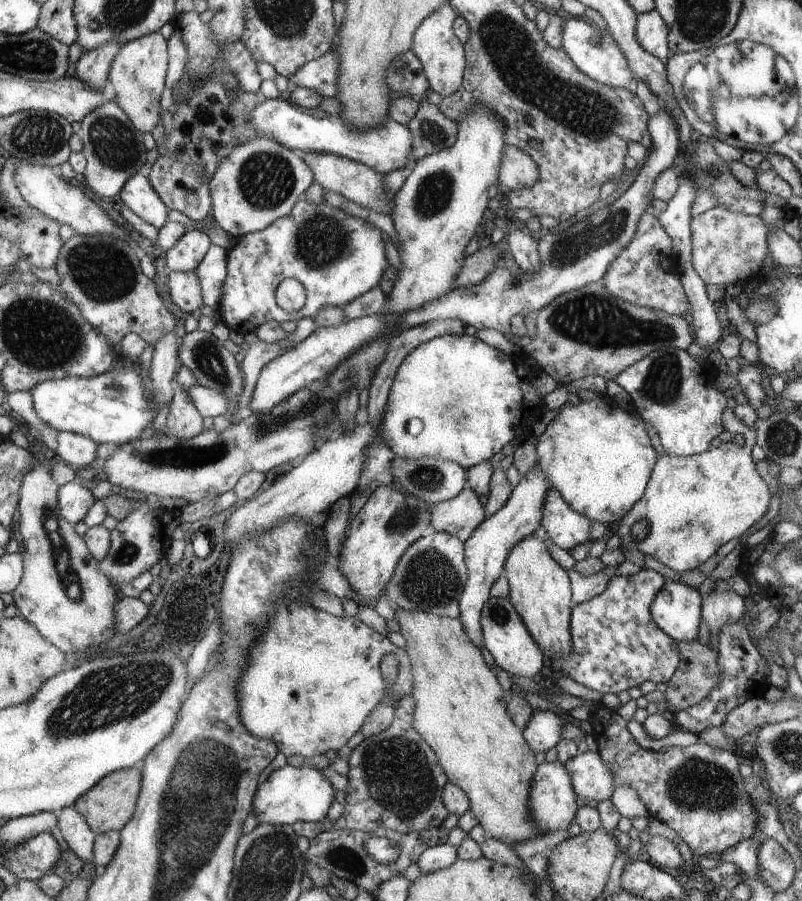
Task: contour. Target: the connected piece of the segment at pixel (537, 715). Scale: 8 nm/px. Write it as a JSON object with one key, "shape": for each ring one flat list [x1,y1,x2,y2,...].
{"shape":[[534,711,523,731,523,738,533,748,534,754,548,752,562,739,564,720,552,712]]}

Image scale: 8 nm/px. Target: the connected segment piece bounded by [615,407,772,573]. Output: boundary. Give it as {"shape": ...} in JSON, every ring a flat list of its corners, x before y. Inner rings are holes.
{"shape":[[726,408,722,414,723,428,730,432,730,440,718,448,693,456,658,456,648,482,645,496,620,520,615,534,622,540,624,550,638,550,650,555,660,564,678,573,692,571,711,558,720,547,733,538,740,538,752,526,756,526,770,508,772,493,766,482,758,475,752,450,756,445,756,430,746,426,734,413,734,408],[638,522,648,522,650,532,644,540,632,536,632,526]]}

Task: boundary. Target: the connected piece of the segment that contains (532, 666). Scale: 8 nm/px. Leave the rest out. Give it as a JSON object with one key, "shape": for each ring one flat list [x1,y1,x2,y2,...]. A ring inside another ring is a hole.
{"shape":[[491,597,481,613,482,642,492,654,495,664,516,677,533,678,546,666,546,654,534,642,533,635,526,627,517,608,506,598]]}

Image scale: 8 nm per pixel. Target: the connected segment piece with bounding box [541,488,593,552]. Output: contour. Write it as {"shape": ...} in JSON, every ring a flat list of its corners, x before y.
{"shape":[[551,489,546,496,541,527,547,537,561,549,570,552,576,546,590,542,592,522,585,515,574,511,560,492]]}

